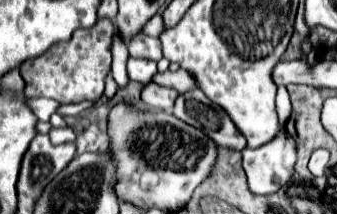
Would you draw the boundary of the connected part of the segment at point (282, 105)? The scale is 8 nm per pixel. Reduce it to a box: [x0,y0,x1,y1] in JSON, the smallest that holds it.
[277,85,291,121]

